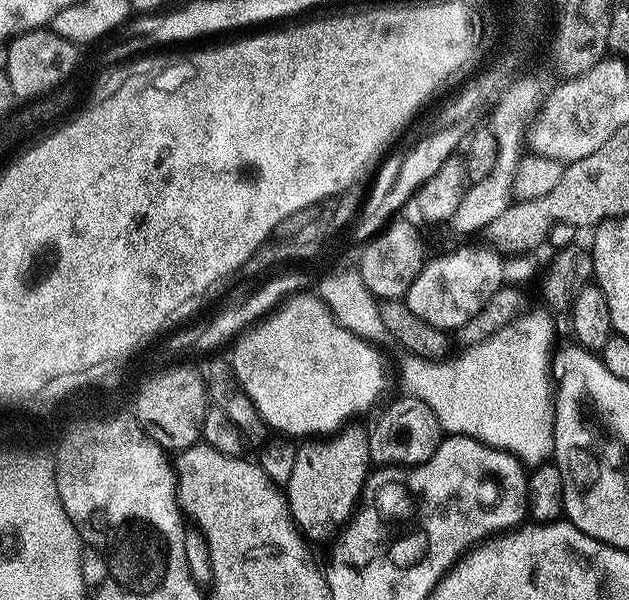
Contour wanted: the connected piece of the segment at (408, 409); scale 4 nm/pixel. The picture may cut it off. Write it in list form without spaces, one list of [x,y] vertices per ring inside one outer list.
[[[398,395],[398,398],[383,411],[374,426],[369,426],[370,459],[375,466],[404,465],[412,466],[432,459],[432,455],[440,447],[442,424],[436,419],[436,411],[415,397]]]

